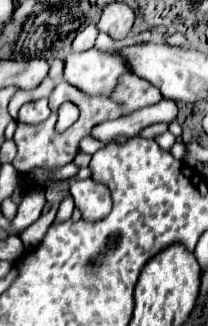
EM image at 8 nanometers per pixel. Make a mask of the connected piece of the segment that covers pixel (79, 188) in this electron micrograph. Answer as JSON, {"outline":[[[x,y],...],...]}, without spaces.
{"outline":[[[71,180],[71,196],[75,198],[75,208],[79,208],[89,222],[105,218],[113,206],[109,190],[103,184],[89,180]]]}

